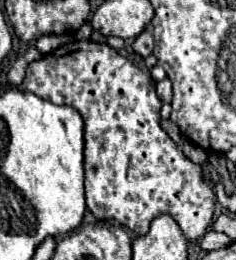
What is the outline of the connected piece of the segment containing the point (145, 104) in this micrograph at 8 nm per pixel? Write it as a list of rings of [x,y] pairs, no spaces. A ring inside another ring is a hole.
[[[77,41],[59,47],[53,53],[43,55],[43,59],[31,63],[19,89],[31,91],[41,99],[51,99],[55,105],[69,105],[81,113],[85,121],[85,197],[87,209],[97,219],[115,221],[137,235],[145,235],[153,217],[169,213],[183,229],[187,241],[205,235],[215,211],[215,193],[211,185],[201,179],[201,167],[189,161],[161,129],[159,109],[163,103],[157,97],[149,75],[137,65],[127,61],[105,43]]]

